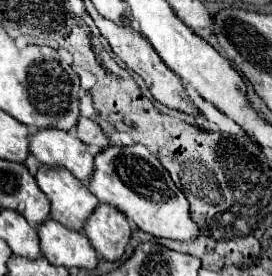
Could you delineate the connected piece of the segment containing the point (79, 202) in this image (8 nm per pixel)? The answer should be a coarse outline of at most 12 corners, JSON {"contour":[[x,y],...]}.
{"contour":[[40,165],[50,217],[80,231],[98,199],[64,167]]}

